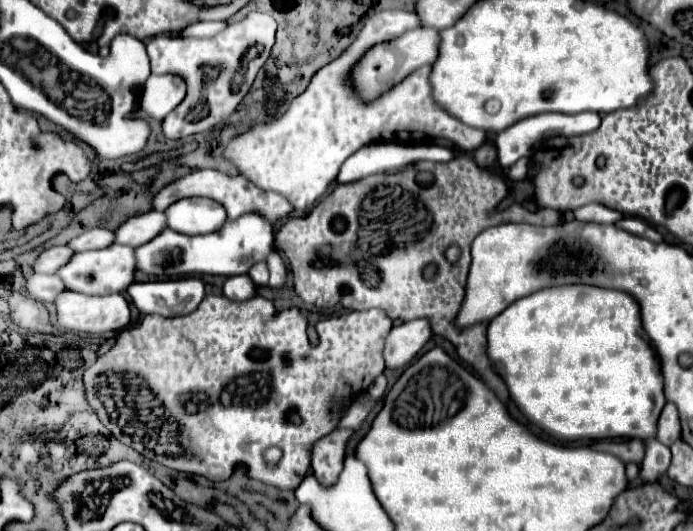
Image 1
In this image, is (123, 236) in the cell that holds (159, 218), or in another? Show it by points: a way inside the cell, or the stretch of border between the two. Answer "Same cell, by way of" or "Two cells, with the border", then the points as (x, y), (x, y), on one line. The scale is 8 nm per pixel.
Same cell, by way of (140, 223)

